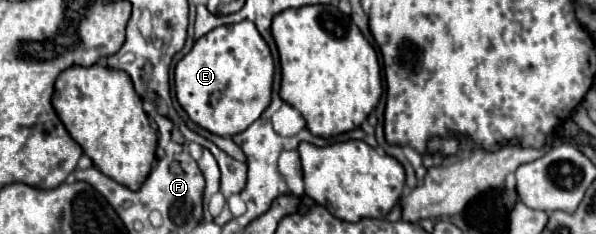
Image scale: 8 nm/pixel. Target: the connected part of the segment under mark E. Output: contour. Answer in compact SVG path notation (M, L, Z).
M252 21L222 25L196 41L192 51L176 65L176 97L188 117L214 135L232 137L250 127L270 103L274 61L270 49Z

